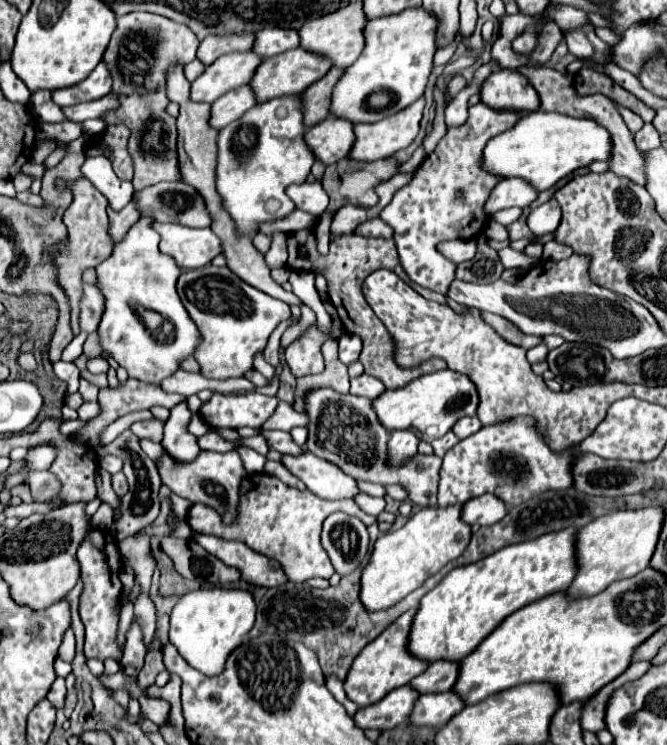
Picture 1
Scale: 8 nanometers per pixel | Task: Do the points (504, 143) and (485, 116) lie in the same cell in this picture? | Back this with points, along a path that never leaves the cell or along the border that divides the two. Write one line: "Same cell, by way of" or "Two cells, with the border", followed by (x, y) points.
Two cells, with the border (483, 161), (483, 152), (490, 139), (500, 135), (500, 133), (504, 133), (508, 129), (512, 129), (512, 127), (516, 126), (516, 123), (522, 120)

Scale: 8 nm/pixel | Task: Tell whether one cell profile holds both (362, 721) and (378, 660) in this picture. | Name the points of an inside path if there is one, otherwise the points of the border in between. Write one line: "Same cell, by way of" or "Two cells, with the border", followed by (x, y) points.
Two cells, with the border (361, 708), (379, 703), (394, 689), (410, 684)

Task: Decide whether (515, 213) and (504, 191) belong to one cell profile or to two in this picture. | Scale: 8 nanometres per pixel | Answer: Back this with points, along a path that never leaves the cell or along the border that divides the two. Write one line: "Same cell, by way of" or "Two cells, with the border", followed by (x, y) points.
Two cells, with the border (492, 218), (497, 212), (501, 210), (509, 209), (512, 207), (523, 208)

